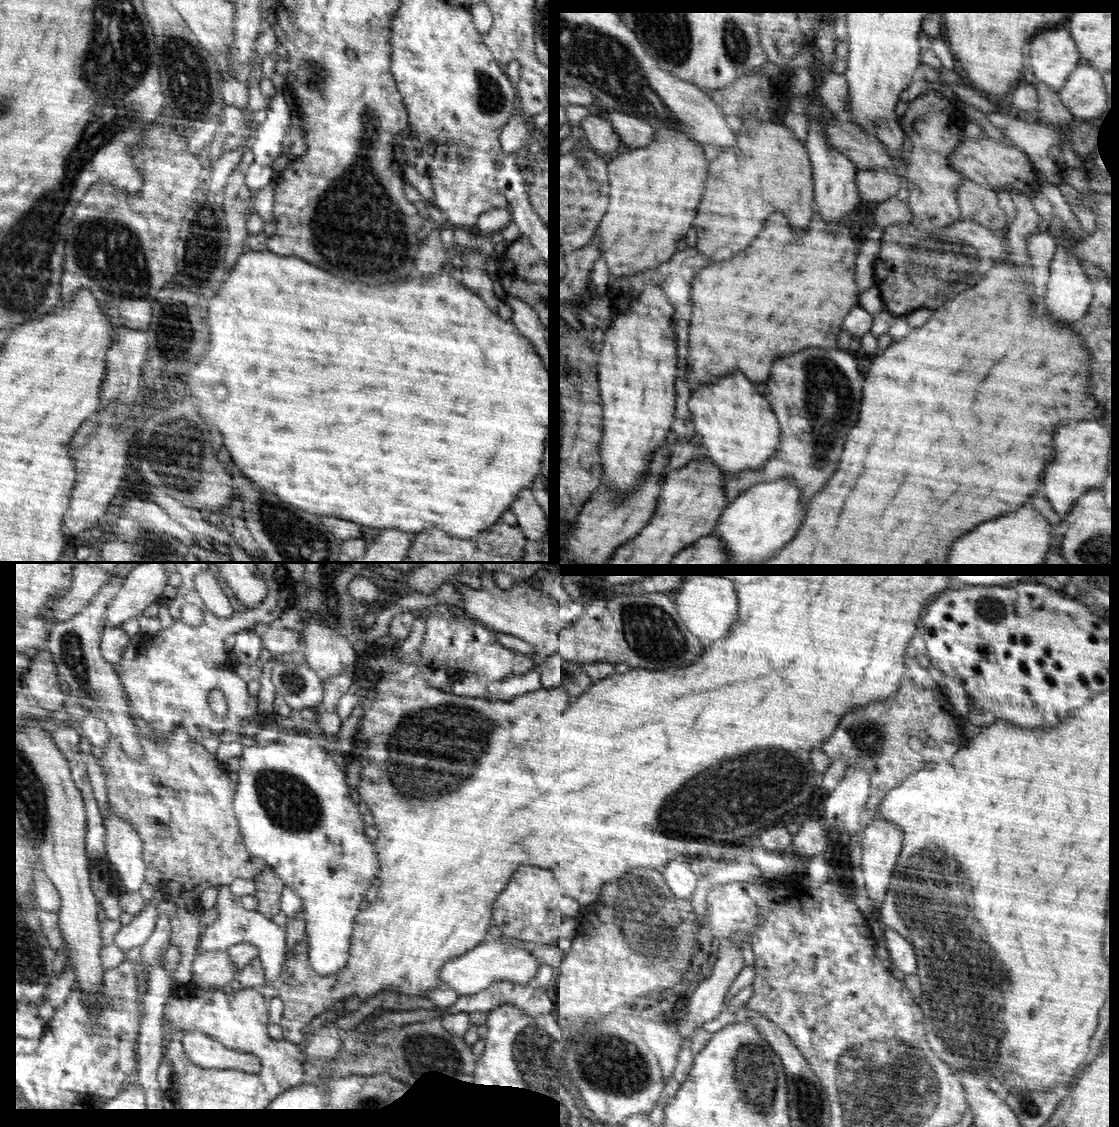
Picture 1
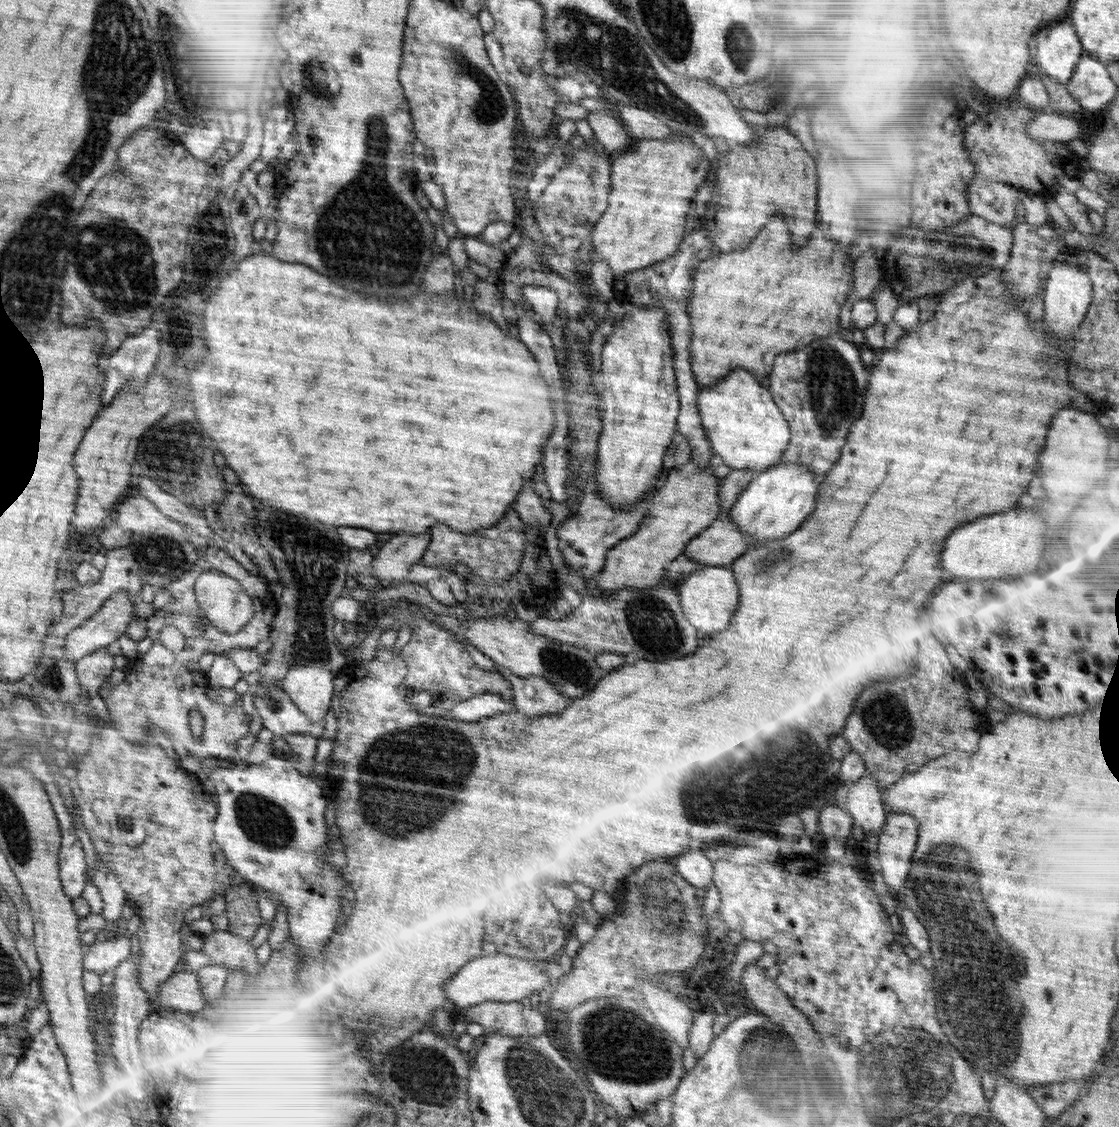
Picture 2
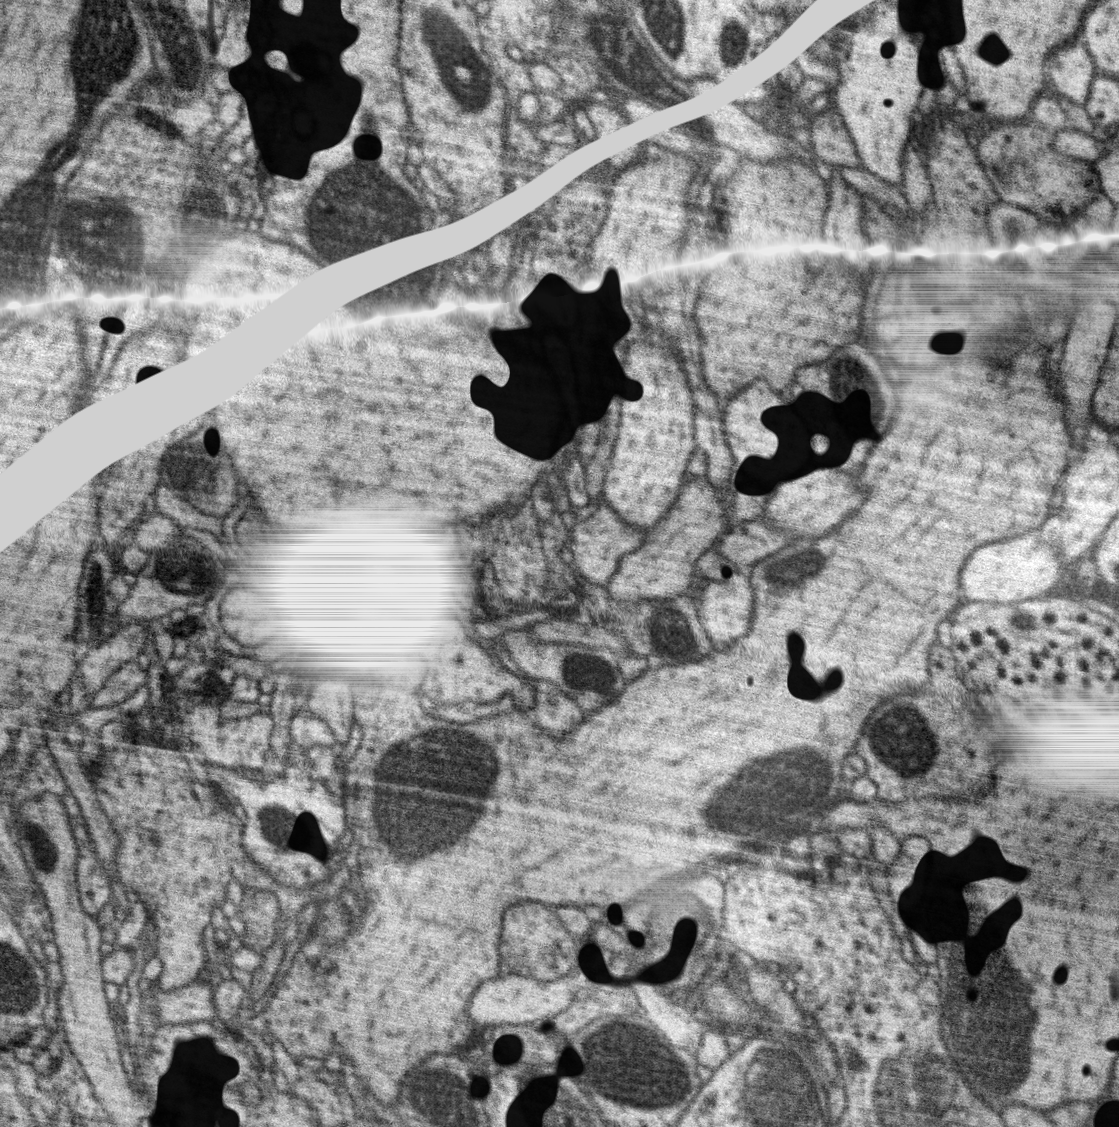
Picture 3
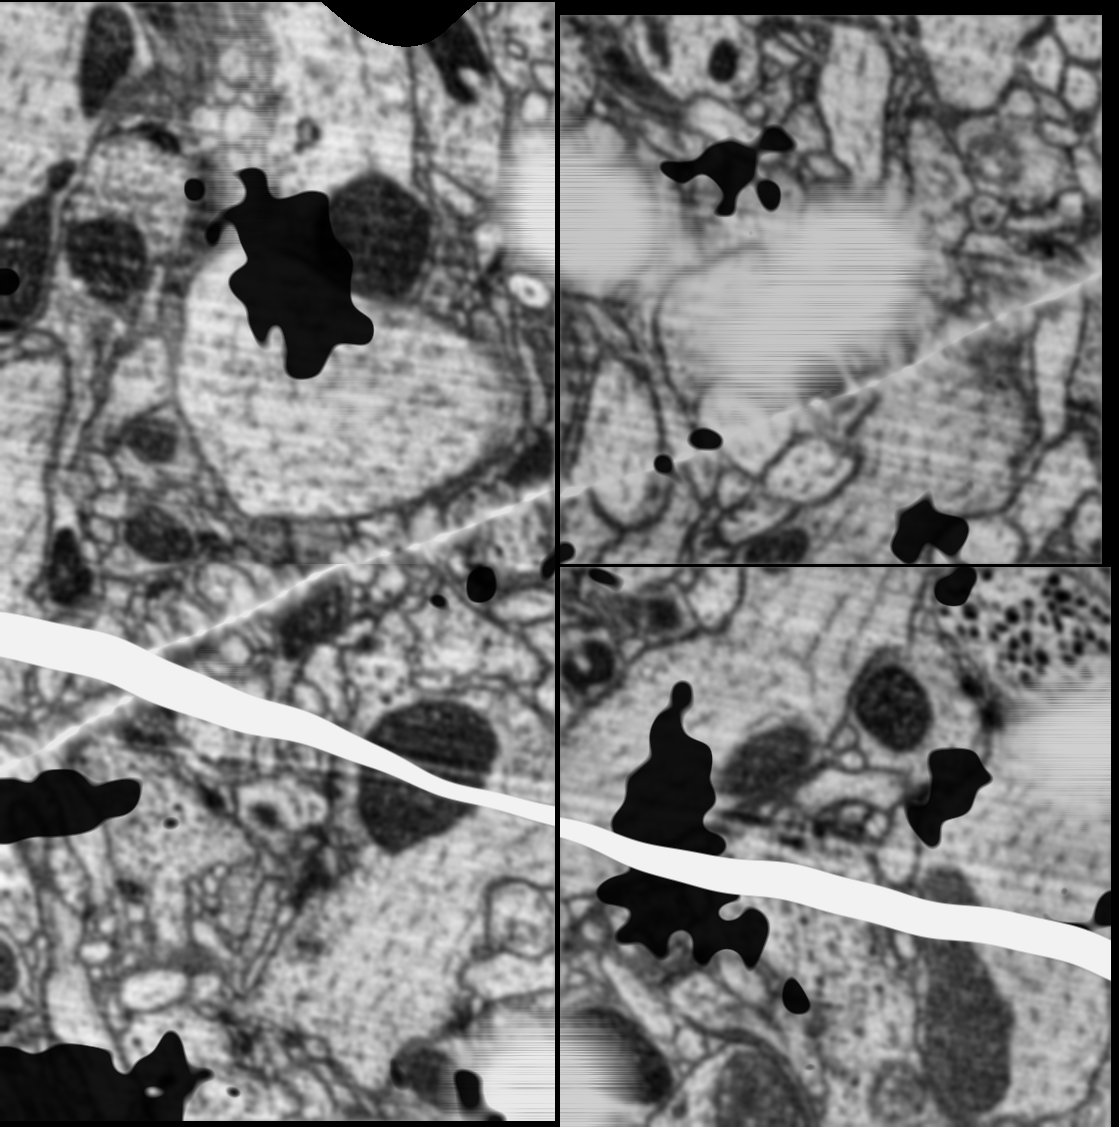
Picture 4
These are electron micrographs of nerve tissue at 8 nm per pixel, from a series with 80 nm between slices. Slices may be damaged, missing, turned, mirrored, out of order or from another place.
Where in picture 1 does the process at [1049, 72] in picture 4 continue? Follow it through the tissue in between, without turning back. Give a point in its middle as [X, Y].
[1054, 56]

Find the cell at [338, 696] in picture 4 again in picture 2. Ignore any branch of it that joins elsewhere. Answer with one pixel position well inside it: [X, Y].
[312, 686]

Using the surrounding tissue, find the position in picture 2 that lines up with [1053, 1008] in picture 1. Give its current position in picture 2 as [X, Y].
[1070, 993]

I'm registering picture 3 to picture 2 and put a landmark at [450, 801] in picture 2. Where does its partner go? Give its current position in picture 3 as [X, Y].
[469, 808]

